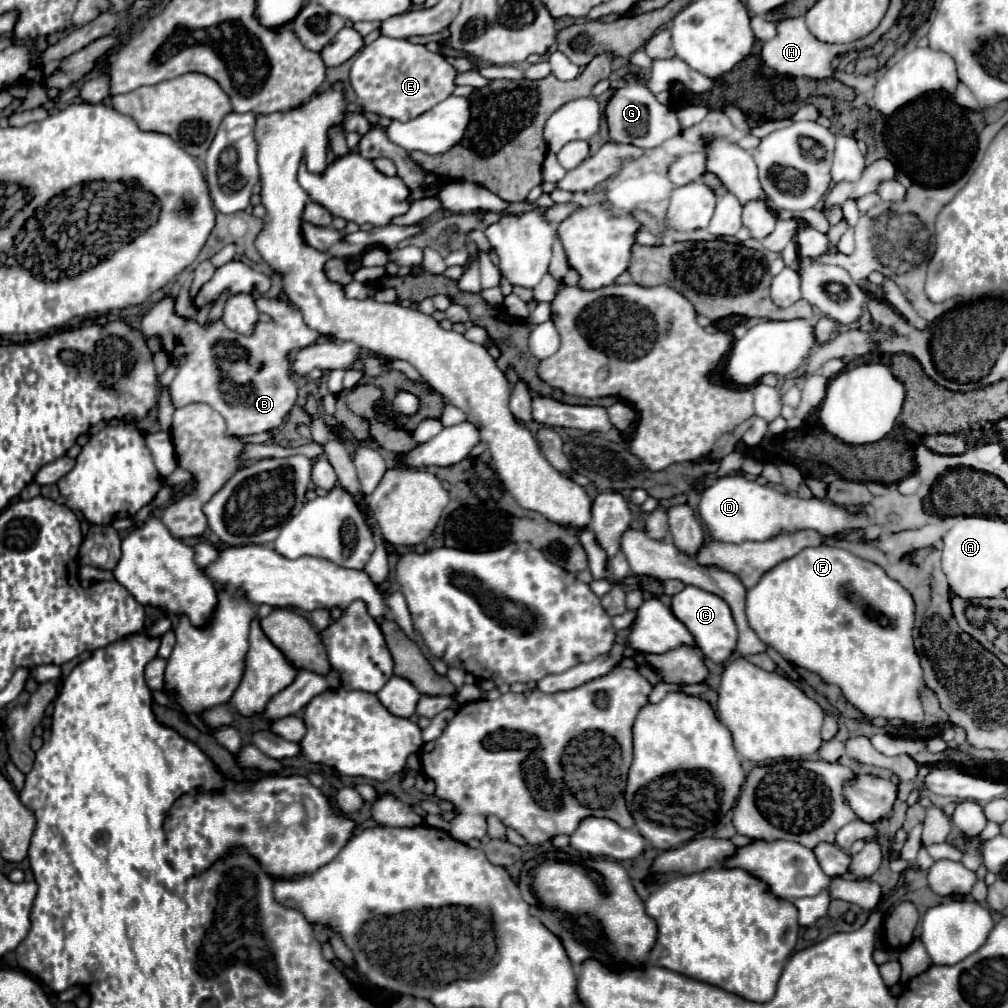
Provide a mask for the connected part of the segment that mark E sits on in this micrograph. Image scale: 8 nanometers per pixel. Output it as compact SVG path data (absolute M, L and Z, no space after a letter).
M379 37L355 55L349 81L359 103L367 111L397 121L409 121L447 99L455 89L455 75L457 71L443 59L443 55L435 55L427 51L427 47L403 39Z

